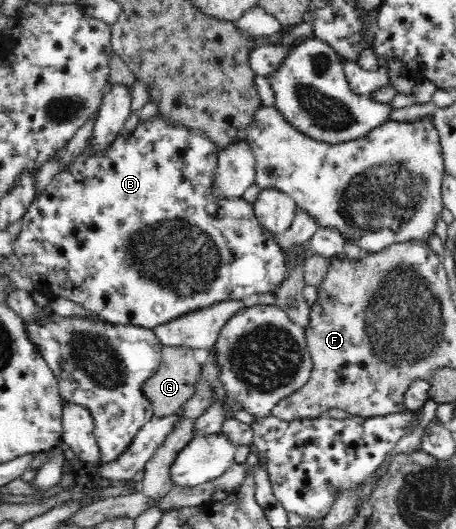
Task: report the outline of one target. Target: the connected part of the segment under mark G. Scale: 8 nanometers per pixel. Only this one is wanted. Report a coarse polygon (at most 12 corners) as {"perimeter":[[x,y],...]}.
{"perimeter":[[163,346],[142,384],[153,416],[179,413],[203,366],[188,347]]}

